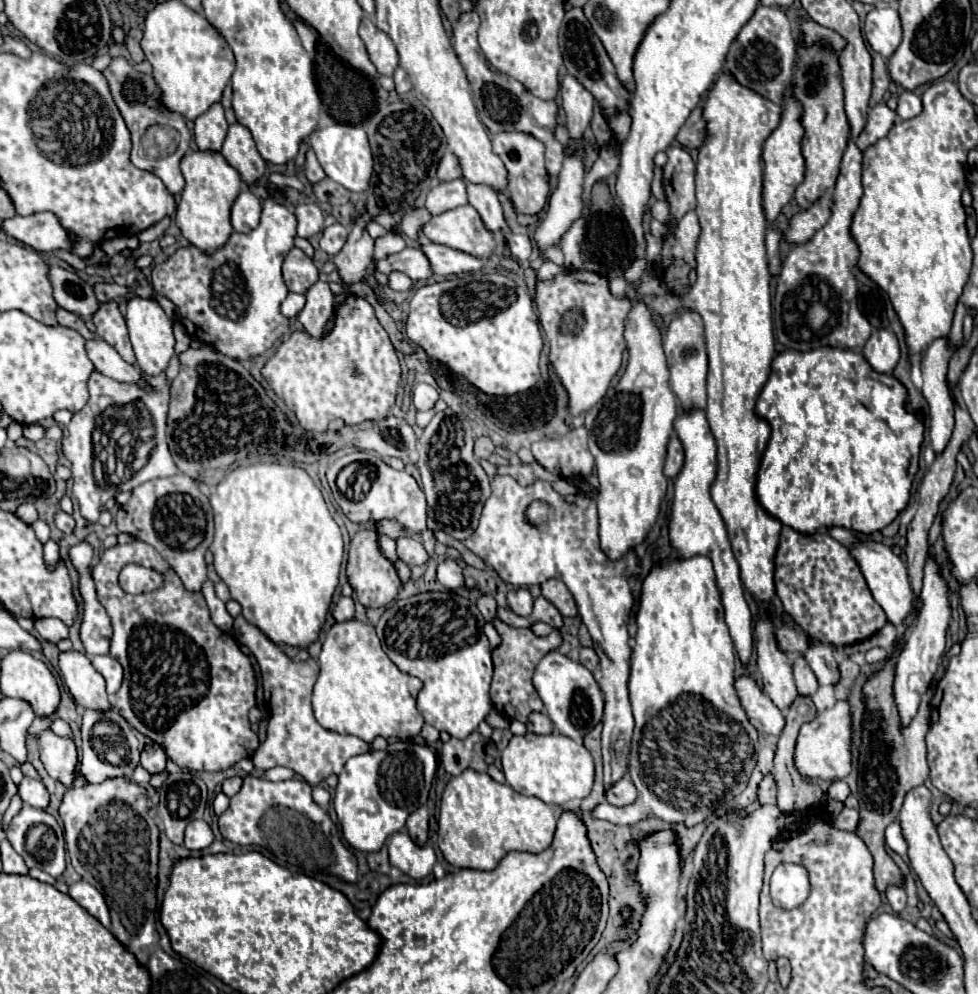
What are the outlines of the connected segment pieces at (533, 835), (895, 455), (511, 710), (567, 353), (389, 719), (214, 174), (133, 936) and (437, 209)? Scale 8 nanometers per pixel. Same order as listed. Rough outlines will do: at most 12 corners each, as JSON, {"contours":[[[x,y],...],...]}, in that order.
{"contours":[[[463,771],[439,809],[455,869],[541,853],[557,817],[537,797]],[[787,349],[757,415],[765,511],[869,535],[923,413],[863,353]],[[495,619],[491,703],[527,723],[545,707],[531,683],[563,639],[535,637]],[[605,277],[537,283],[569,415],[621,369],[633,305]],[[335,623],[313,711],[373,743],[411,741],[423,683],[383,653],[375,627]],[[187,153],[175,223],[213,255],[243,181],[221,153]],[[119,777],[67,789],[75,871],[147,967],[159,947],[159,829]],[[465,181],[441,183],[427,193],[431,215],[465,205]]]}

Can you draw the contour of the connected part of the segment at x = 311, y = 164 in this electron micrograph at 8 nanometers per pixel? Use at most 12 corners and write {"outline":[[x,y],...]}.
{"outline":[[307,151],[305,177],[311,185],[325,177],[313,151]]}

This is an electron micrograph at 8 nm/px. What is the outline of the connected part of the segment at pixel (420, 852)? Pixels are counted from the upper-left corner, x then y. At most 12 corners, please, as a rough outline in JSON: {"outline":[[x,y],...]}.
{"outline":[[407,833],[387,841],[389,863],[413,879],[433,871],[435,851]]}

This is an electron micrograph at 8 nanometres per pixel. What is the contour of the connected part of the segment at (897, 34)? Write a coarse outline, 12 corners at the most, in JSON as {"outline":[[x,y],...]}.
{"outline":[[873,9],[865,37],[889,59],[901,43],[895,9]]}

